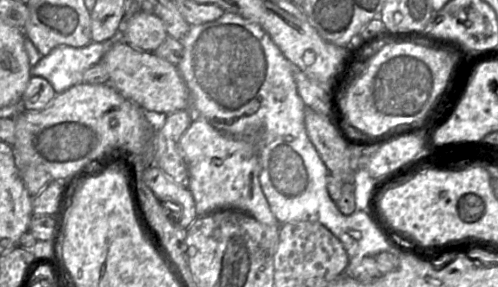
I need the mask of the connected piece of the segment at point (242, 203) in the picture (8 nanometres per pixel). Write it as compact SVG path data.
M195 118L179 139L179 152L188 169L190 190L197 216L220 209L239 210L251 215L262 224L280 227L270 210L260 182L260 163L256 147L242 138L226 135L215 129L204 118Z

